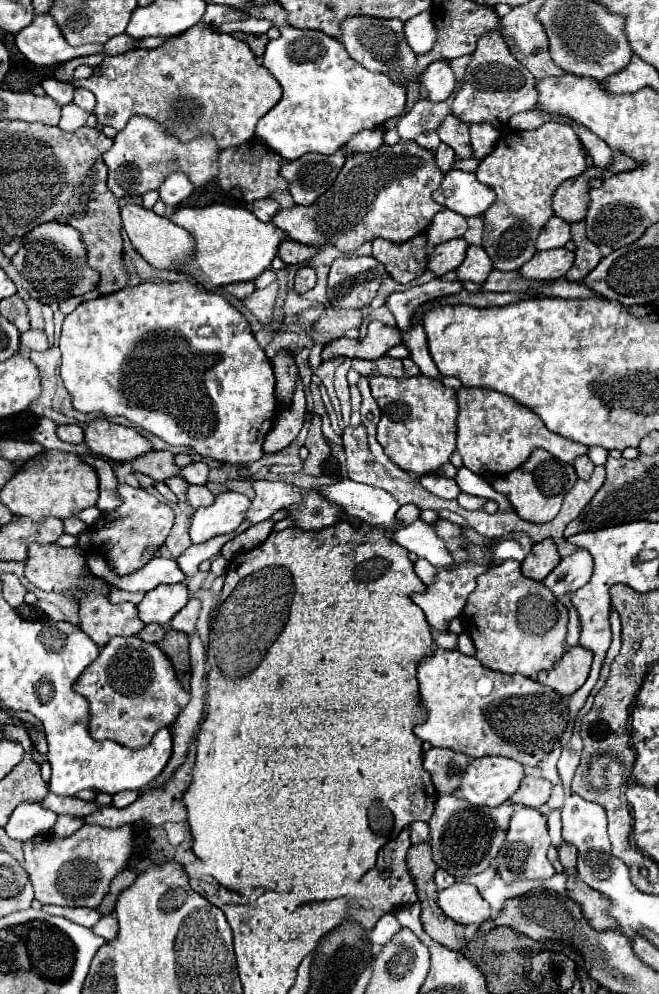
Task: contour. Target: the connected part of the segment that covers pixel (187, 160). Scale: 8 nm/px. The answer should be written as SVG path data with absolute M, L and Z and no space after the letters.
M131 117L125 129L121 129L113 147L103 153L103 161L109 167L107 187L119 199L125 195L143 195L159 189L163 179L173 171L183 171L195 187L203 187L217 177L217 155L219 147L211 135L201 135L191 143L181 143L177 137L165 133L165 129L149 117Z

